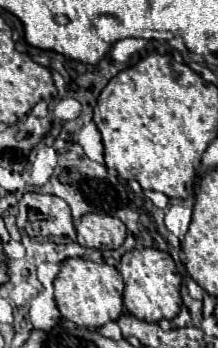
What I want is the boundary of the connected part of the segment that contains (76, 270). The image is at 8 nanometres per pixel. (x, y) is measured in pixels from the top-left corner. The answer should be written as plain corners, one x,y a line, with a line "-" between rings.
88,258
64,260
54,280
54,298
60,314
84,328
100,328
110,320
118,320
122,314
122,290
124,282
114,266
108,266
106,262
92,262

